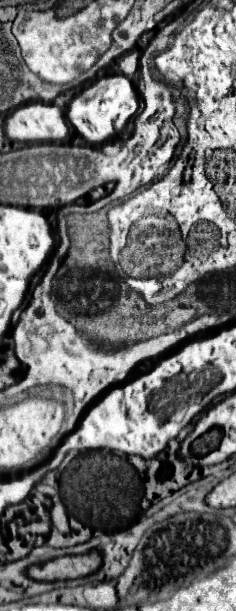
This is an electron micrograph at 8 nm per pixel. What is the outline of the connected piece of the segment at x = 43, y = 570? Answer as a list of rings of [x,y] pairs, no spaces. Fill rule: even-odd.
[[[90,550],[76,556],[60,556],[44,564],[36,564],[28,570],[28,576],[34,580],[72,580],[96,572],[102,566],[102,552]]]

